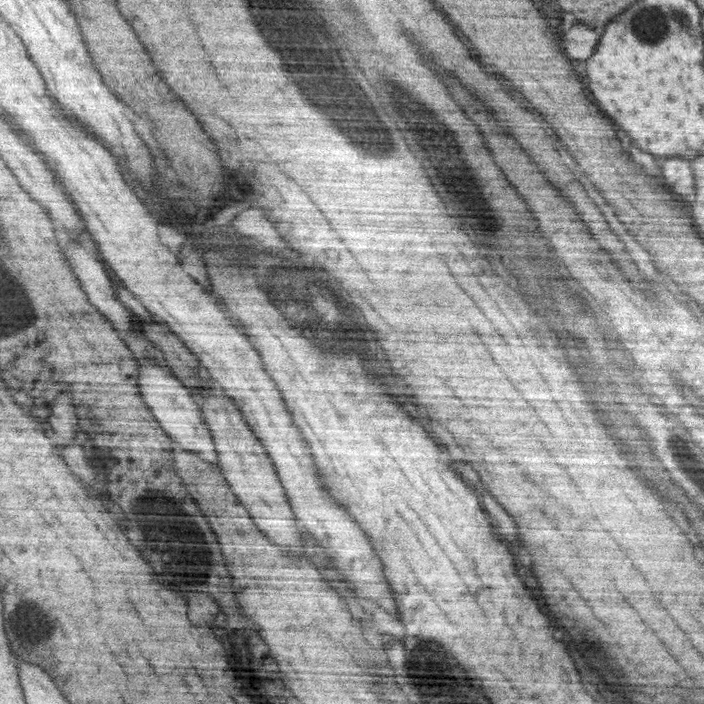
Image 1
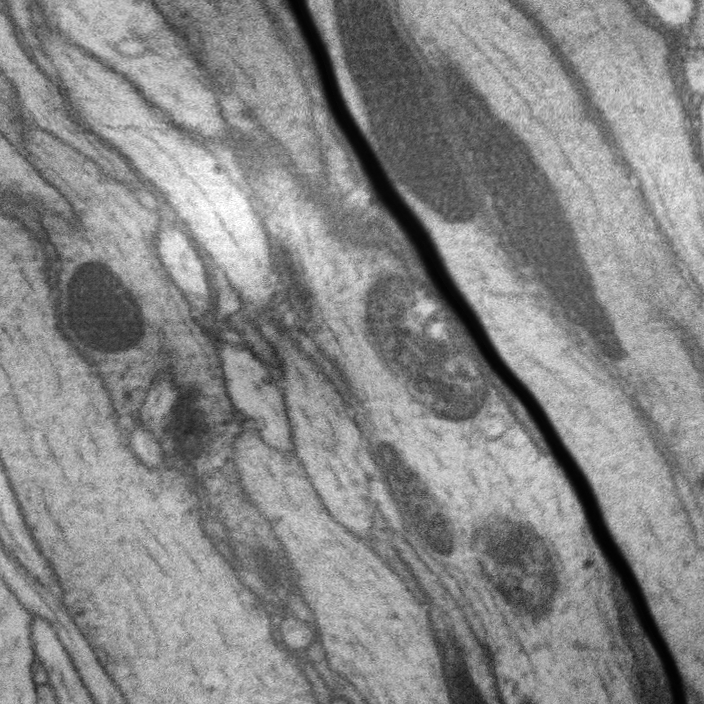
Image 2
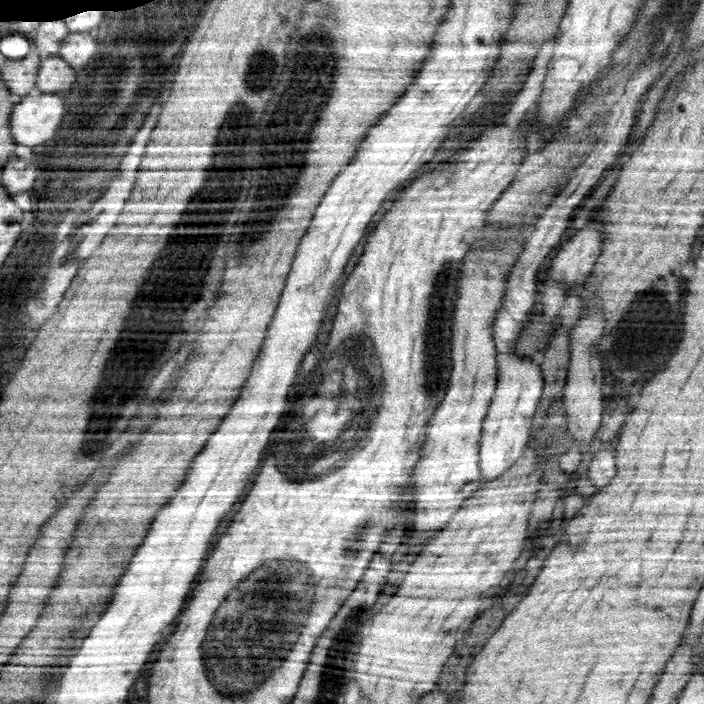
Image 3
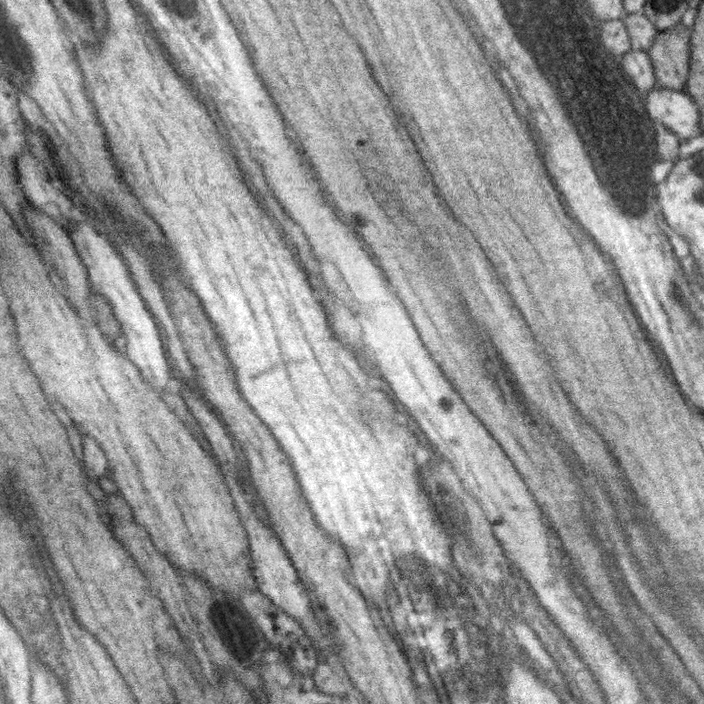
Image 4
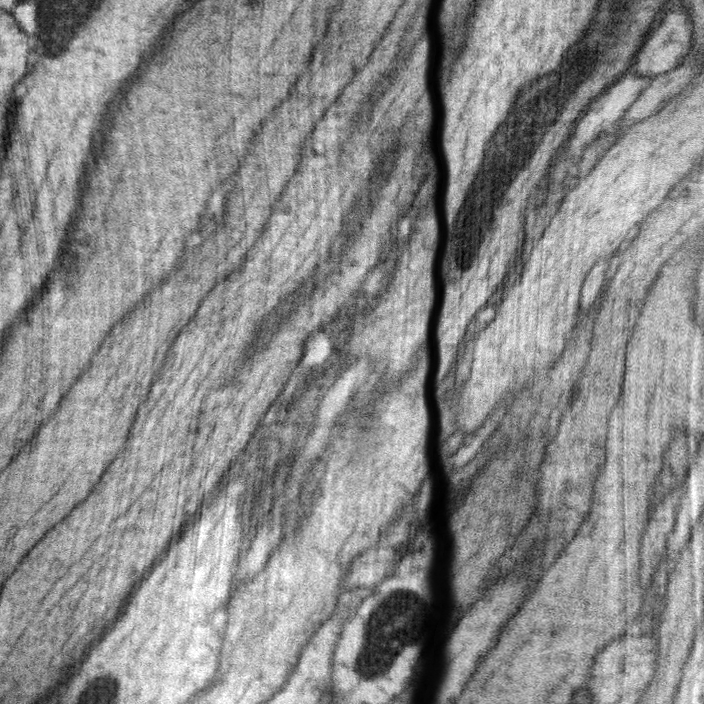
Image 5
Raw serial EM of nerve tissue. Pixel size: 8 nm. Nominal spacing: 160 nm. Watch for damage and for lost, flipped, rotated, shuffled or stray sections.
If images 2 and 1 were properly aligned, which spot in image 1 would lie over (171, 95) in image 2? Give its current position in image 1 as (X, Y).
(52, 62)

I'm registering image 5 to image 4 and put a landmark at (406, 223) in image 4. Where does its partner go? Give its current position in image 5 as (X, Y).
(328, 103)

